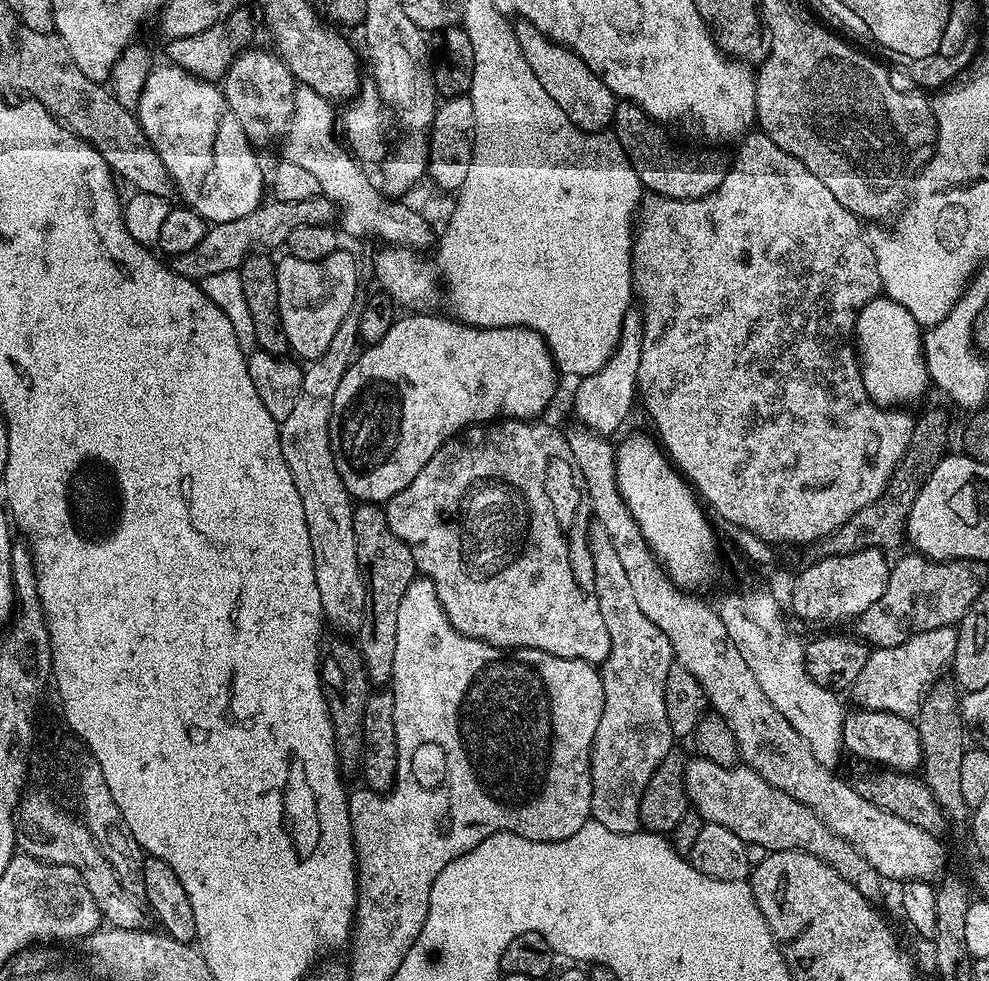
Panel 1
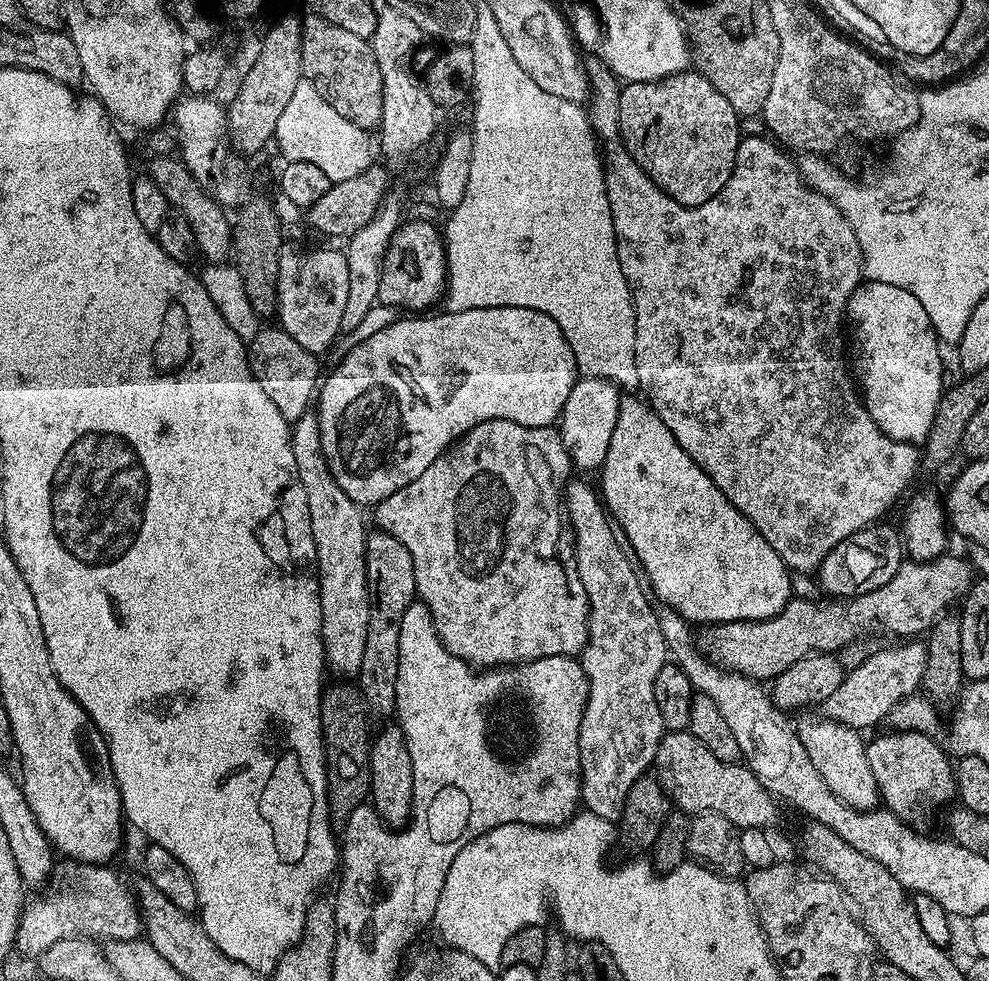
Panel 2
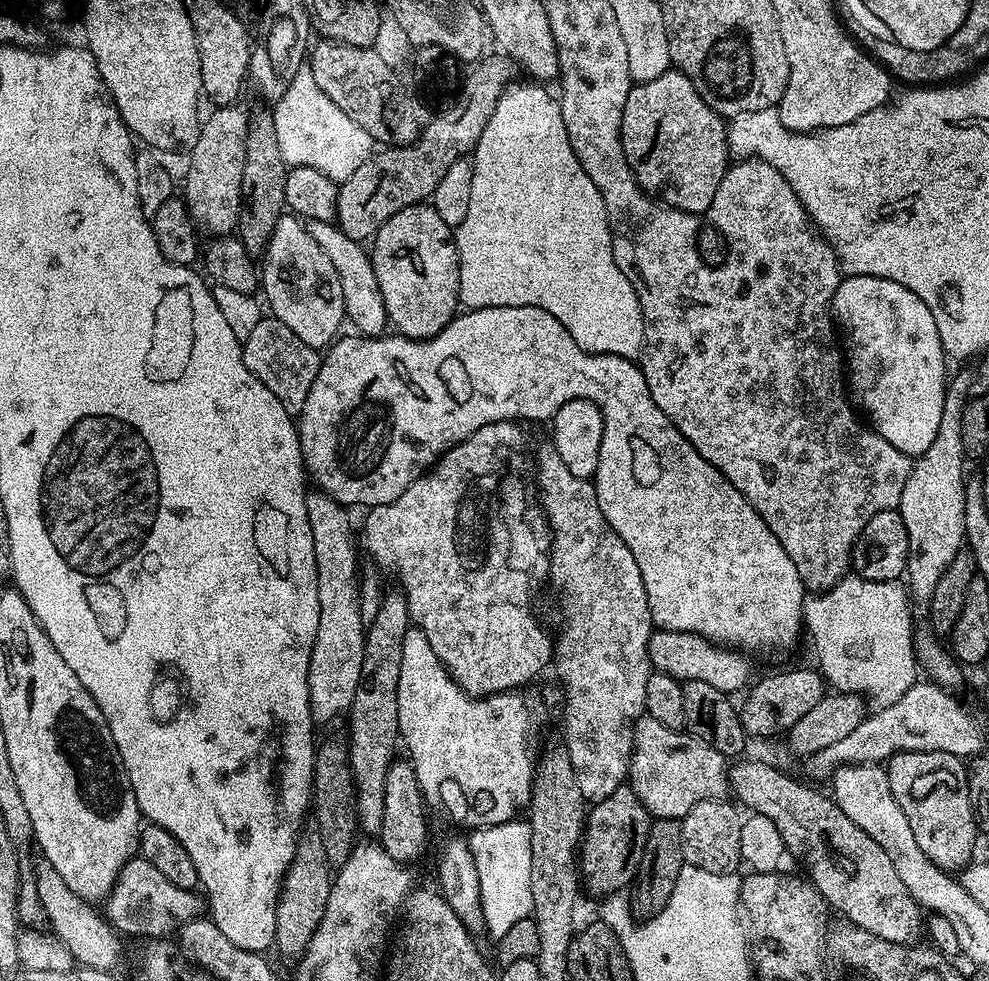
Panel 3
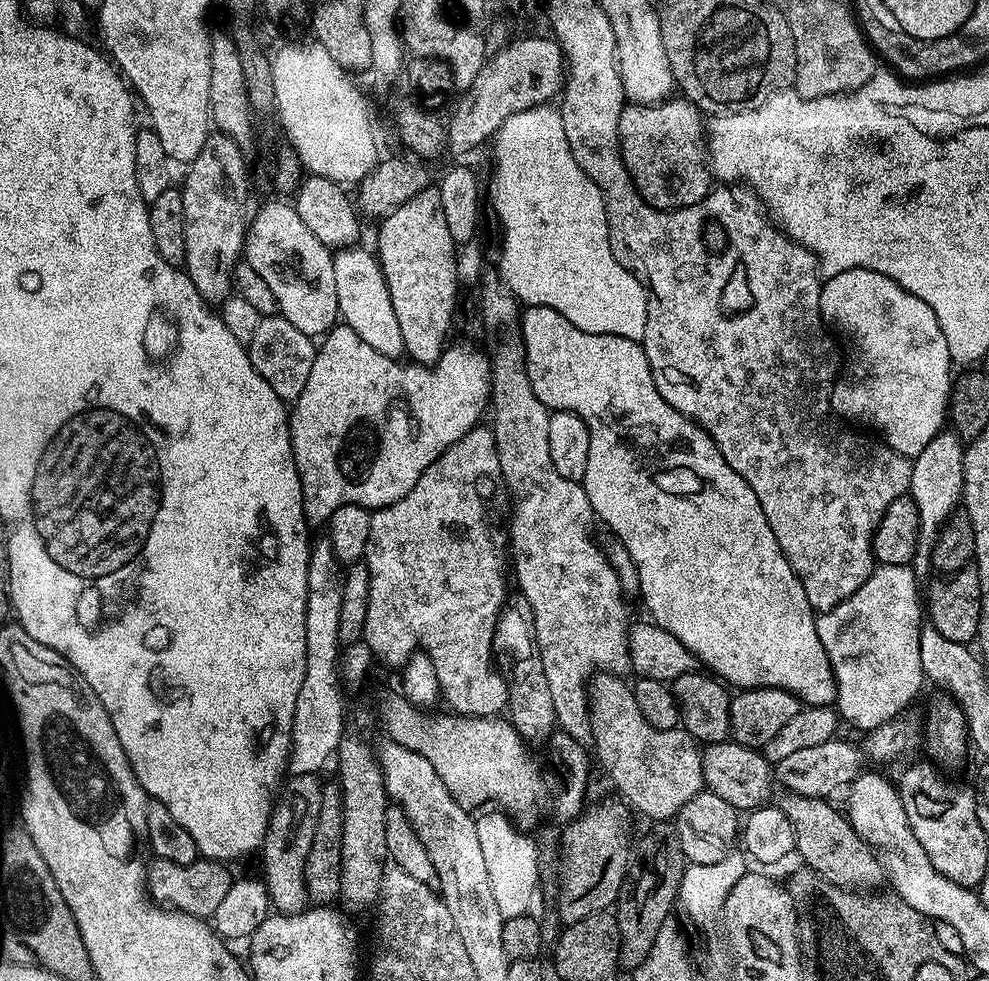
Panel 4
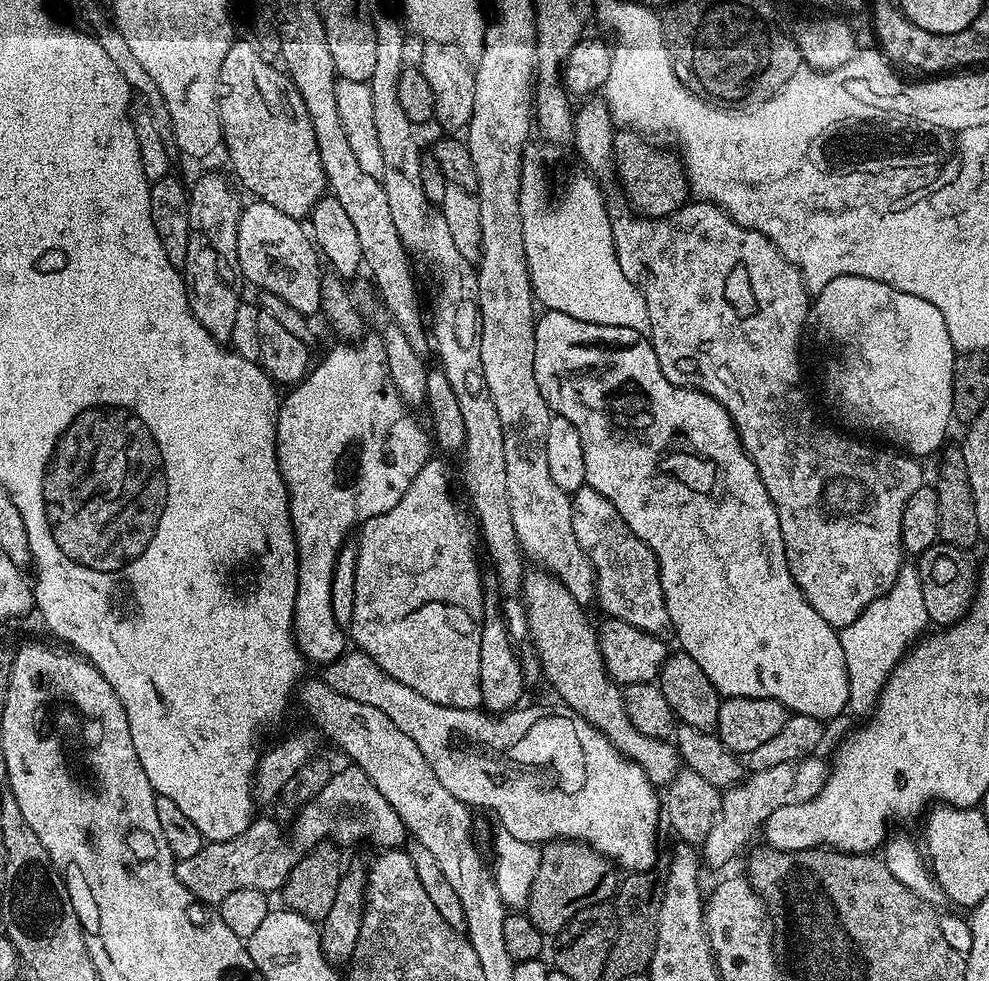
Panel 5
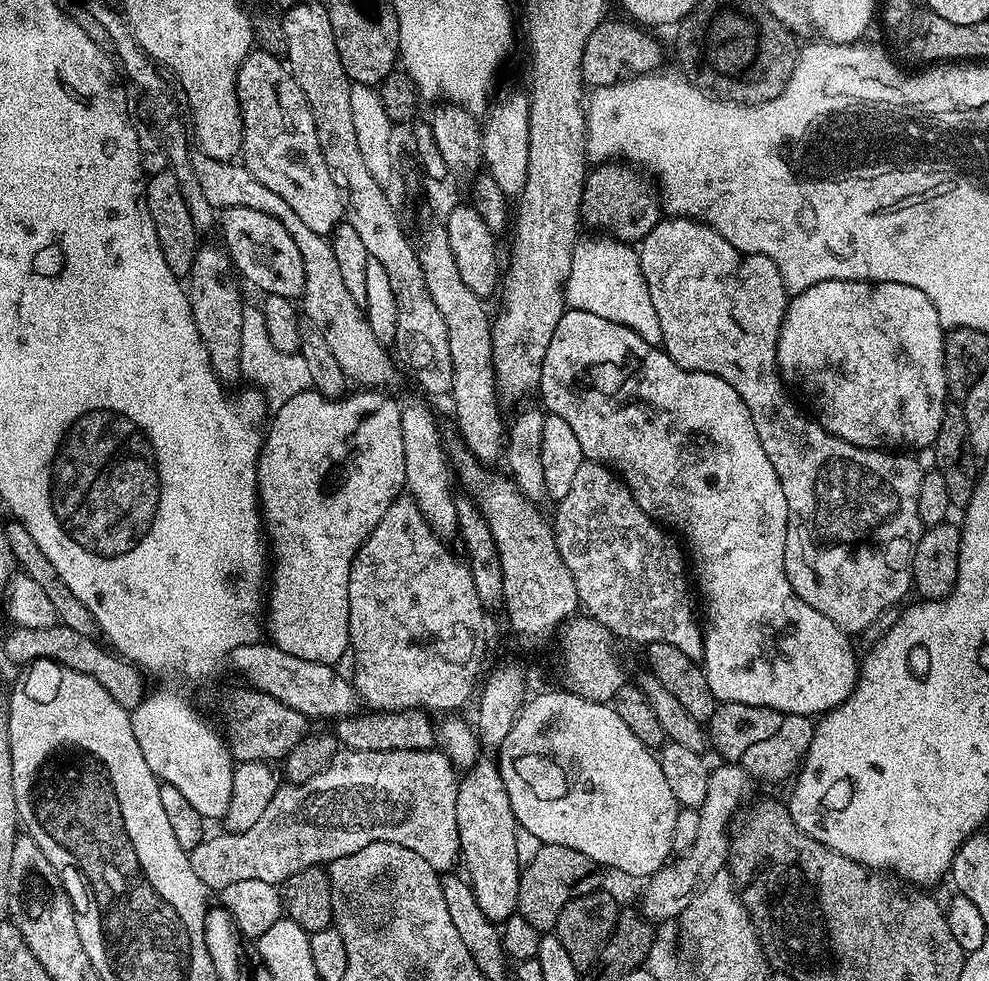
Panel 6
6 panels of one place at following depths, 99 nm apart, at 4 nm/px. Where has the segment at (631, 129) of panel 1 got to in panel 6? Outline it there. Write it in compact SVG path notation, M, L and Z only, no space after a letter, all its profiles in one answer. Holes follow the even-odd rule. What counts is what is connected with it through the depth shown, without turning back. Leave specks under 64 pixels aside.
M608 162L589 171L582 190L580 215L583 223L601 228L613 240L639 242L662 219L662 205L657 185L643 171L620 162Z

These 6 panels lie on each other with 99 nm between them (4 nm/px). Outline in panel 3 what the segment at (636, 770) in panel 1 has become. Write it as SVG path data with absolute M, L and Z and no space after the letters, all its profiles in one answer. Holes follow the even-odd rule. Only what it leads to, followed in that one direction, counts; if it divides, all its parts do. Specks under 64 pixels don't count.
M550 442L536 452L536 464L534 460L534 484L538 489L540 506L544 515L548 517L548 524L552 527L552 551L550 553L550 565L552 564L552 584L560 595L560 612L564 615L564 625L560 628L560 637L554 640L554 669L560 675L560 684L564 687L564 740L562 747L568 751L570 766L574 766L574 774L578 778L578 790L582 790L582 798L586 802L597 804L602 798L610 798L614 790L618 790L628 780L628 767L632 761L632 733L634 725L641 716L645 715L646 706L646 682L654 669L648 657L648 643L654 631L650 606L646 598L646 586L642 586L642 573L638 571L638 562L634 562L634 554L630 554L630 546L614 534L614 526L606 522L602 515L602 506L598 506L598 494L596 485L592 480L583 480L575 474L570 474L570 469L563 464L562 458L558 458L558 450Z

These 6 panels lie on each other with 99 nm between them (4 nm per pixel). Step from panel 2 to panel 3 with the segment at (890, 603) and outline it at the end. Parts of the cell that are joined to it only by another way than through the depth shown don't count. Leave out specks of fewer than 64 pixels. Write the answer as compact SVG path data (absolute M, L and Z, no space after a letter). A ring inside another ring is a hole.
M665 628L653 631L648 643L648 657L655 671L670 674L670 678L681 682L685 680L707 682L710 686L729 694L736 694L739 688L747 689L753 679L752 664L748 661L751 659L743 651L715 644L712 640L693 632Z

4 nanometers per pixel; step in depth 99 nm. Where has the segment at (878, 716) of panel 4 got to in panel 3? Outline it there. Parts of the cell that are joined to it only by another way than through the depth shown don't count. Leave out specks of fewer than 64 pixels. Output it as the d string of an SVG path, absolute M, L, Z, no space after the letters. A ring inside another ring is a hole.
M855 574L845 576L825 592L805 595L803 625L816 652L817 667L835 691L861 695L873 709L878 709L890 706L917 683L920 672L914 652L911 603L909 590L903 581L863 579Z

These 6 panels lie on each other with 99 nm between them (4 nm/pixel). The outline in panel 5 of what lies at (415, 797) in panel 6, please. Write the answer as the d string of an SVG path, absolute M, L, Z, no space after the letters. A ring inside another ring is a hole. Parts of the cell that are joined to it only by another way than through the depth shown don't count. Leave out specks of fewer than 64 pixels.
M347 766L333 771L332 776L318 790L318 794L306 802L291 821L292 833L288 840L280 833L280 828L272 820L253 819L252 824L242 834L227 838L216 838L205 843L194 858L186 858L176 865L176 876L192 892L201 905L220 905L235 892L249 894L279 893L288 880L290 870L306 852L311 852L317 844L329 840L337 846L356 844L359 840L369 840L380 850L396 850L406 840L406 829L400 815L391 802L379 792L368 775L361 768Z

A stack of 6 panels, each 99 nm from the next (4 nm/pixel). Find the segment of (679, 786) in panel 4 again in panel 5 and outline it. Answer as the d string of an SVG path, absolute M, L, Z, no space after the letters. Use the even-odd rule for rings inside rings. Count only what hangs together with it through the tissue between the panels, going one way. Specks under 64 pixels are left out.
M543 570L534 571L525 571L522 601L528 613L530 644L540 659L543 679L552 683L567 707L586 718L627 760L642 766L652 784L668 785L682 767L675 743L646 738L646 734L634 730L630 718L626 718L621 685L608 677L597 629L588 621L585 609L555 576Z

